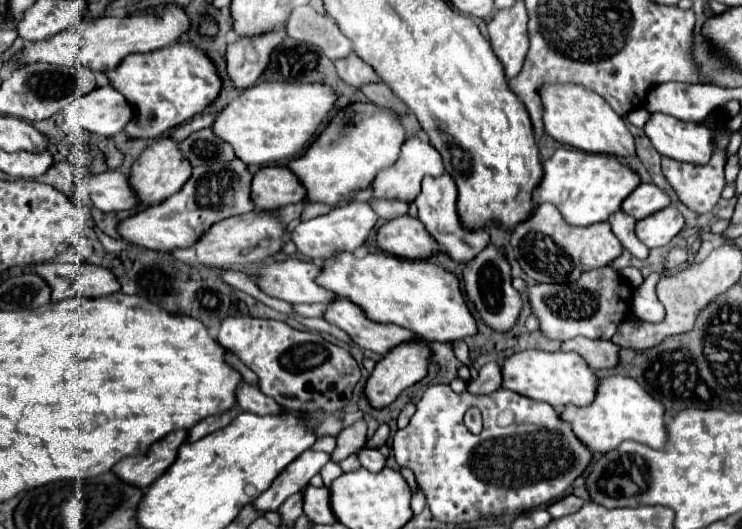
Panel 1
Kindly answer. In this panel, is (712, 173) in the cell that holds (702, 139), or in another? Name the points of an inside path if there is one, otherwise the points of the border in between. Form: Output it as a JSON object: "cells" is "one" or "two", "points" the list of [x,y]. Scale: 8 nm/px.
{"cells":"two","points":[[662,157],[694,164],[695,166],[704,166],[706,163],[709,163],[710,157],[713,157],[716,150],[717,133],[704,121]]}

